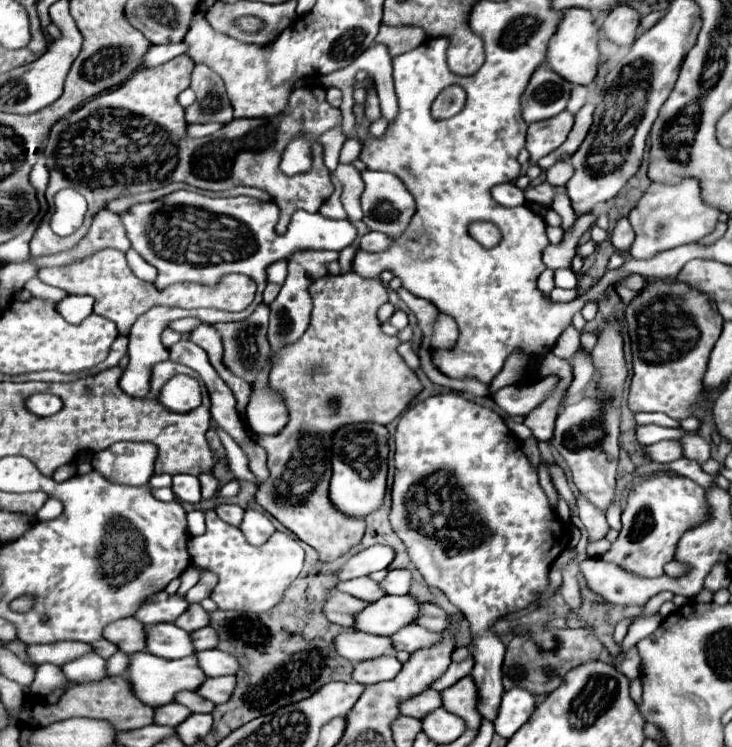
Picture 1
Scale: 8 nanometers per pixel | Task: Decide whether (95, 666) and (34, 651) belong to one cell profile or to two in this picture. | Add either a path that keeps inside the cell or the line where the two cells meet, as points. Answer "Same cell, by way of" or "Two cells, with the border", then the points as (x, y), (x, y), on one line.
Two cells, with the border (61, 666), (66, 665), (71, 661), (75, 661), (75, 659), (83, 658), (83, 655), (88, 655), (94, 652)

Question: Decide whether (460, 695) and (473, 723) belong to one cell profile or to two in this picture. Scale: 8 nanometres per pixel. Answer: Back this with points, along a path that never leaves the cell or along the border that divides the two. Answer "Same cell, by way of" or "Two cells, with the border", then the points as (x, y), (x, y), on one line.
Same cell, by way of (468, 699)

